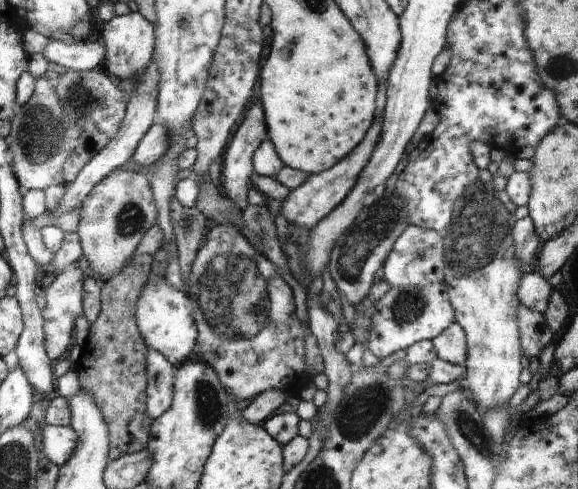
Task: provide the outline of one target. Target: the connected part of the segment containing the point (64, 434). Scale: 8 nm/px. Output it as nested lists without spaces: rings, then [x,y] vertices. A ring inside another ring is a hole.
[[[44,425],[42,457],[46,457],[56,466],[61,467],[72,458],[77,451],[77,431],[70,425]]]

